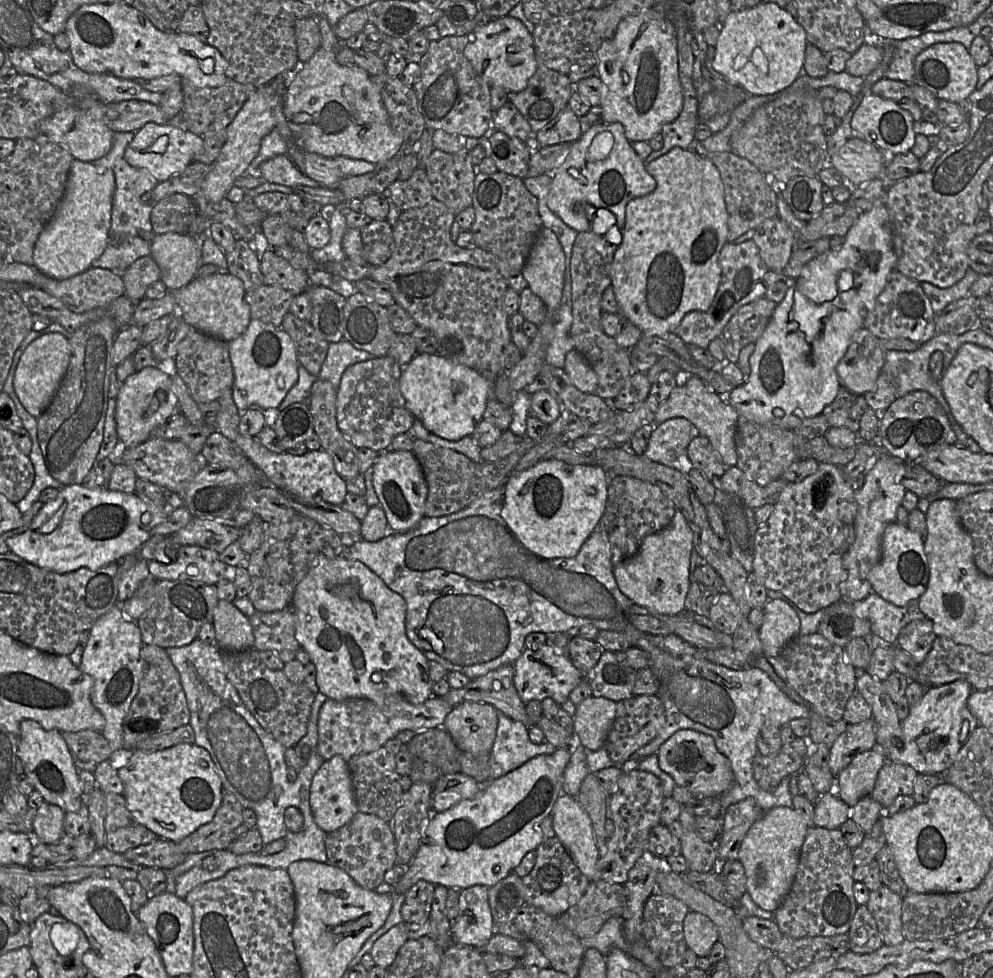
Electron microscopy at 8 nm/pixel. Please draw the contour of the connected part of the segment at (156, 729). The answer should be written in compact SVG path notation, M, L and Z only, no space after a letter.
M143 644L141 650L143 675L138 693L123 720L122 748L126 750L136 750L141 741L175 730L190 722L190 712L180 683L180 675L166 649L157 645Z

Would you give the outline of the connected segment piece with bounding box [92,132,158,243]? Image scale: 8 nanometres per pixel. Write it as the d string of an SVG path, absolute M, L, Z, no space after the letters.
M135 132L114 133L113 144L110 151L103 157L93 161L97 167L113 171L115 177L115 190L112 199L110 243L118 243L125 237L136 237L140 231L153 236L151 225L151 211L153 204L143 203L141 197L146 192L151 192L158 181L145 169L129 165L124 157L128 144L133 140Z

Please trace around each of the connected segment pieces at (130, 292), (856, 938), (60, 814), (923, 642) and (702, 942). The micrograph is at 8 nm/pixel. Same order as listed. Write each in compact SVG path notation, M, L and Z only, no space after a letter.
M151 255L137 259L123 273L124 295L135 305L145 298L148 287L160 280L160 270Z
M858 905L848 931L850 950L867 954L884 945L877 924L866 905Z
M43 801L32 820L32 836L44 844L53 844L65 834L65 811L59 806Z
M915 620L901 629L896 645L919 665L930 652L935 638L932 620Z
M689 911L685 916L683 932L688 949L698 957L708 957L719 940L718 929L711 919L694 911Z

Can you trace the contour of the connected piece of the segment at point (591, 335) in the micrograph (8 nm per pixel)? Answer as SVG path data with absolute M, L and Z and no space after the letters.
M614 224L604 234L596 234L591 230L578 232L570 263L573 315L571 337L574 340L574 349L583 355L596 372L598 377L596 394L604 399L612 410L618 410L613 400L629 377L636 372L631 364L628 349L620 347L614 337L604 332L601 325L602 295L612 284L612 262L622 238L622 231L618 224Z

